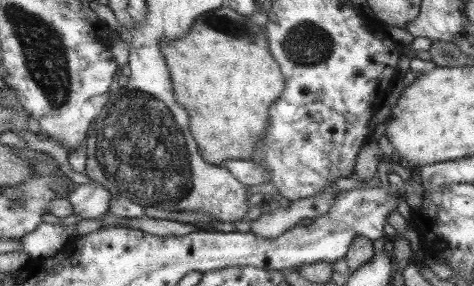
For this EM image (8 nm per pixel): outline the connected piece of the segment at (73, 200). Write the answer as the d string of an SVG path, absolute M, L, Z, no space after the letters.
M94 181L76 185L66 196L72 206L72 215L79 216L82 220L101 218L107 213L111 197L108 190Z

